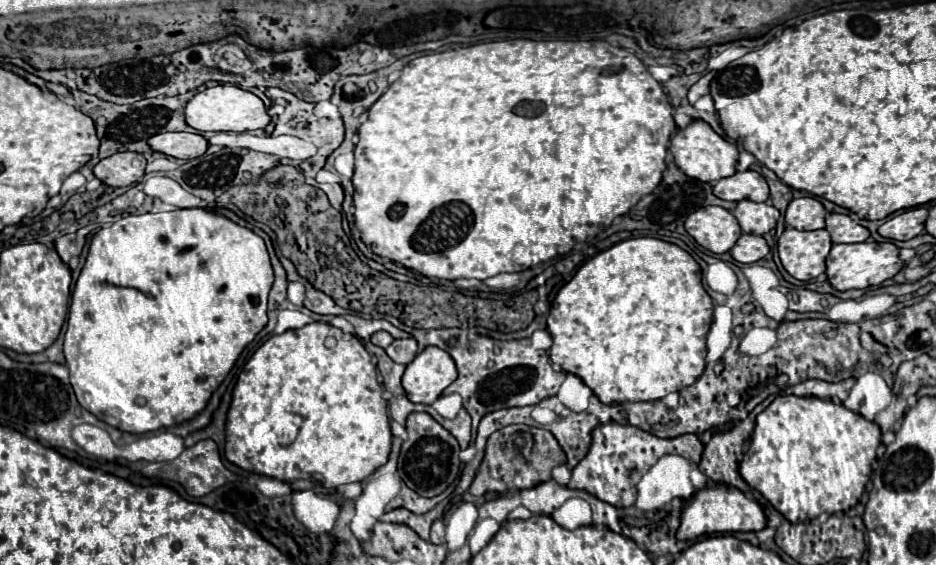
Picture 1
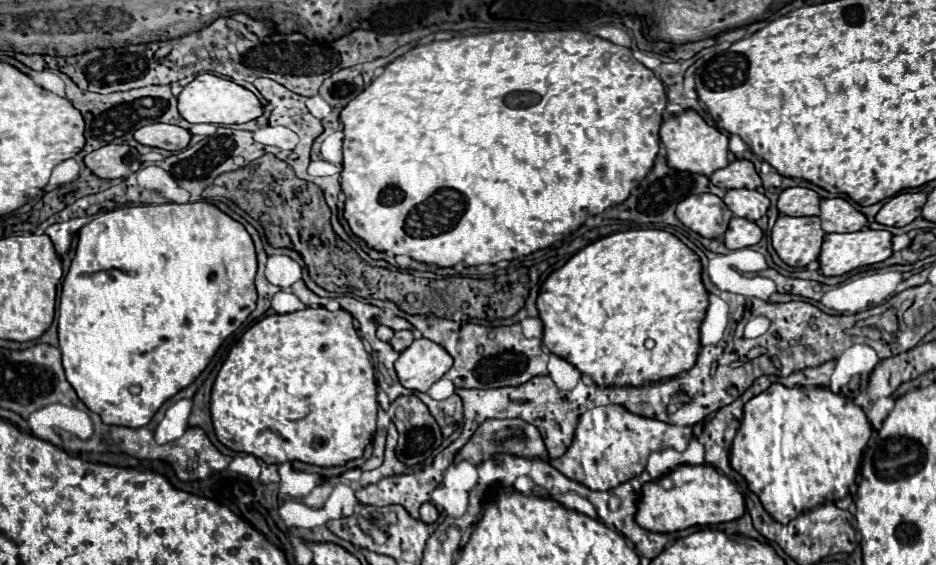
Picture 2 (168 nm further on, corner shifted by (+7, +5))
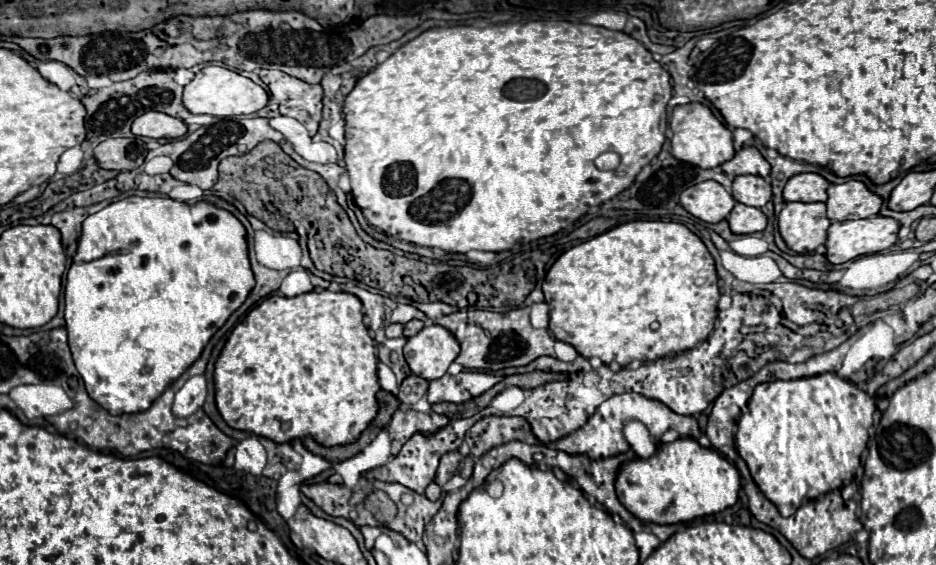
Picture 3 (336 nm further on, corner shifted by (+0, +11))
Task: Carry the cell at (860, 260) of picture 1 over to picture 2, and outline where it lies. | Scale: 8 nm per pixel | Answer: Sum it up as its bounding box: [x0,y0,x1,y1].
[819,228,893,276]

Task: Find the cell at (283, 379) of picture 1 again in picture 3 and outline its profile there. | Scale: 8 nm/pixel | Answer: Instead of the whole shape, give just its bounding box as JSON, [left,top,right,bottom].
[214,290,380,446]

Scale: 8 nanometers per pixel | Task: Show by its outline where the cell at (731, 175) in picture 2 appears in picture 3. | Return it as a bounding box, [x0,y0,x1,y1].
[722,146,770,178]

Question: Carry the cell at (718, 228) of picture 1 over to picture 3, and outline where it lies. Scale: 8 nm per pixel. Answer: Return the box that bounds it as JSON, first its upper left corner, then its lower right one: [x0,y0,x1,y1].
[680,180,736,224]

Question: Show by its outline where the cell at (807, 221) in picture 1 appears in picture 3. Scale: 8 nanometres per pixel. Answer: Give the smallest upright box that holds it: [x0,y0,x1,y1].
[784,172,830,202]

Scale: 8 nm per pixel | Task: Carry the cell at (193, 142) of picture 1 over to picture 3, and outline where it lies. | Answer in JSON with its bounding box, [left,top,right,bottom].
[132,112,188,138]

